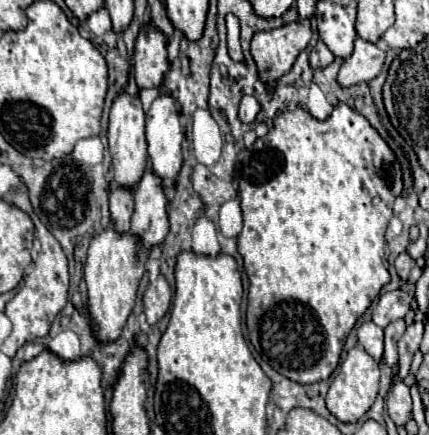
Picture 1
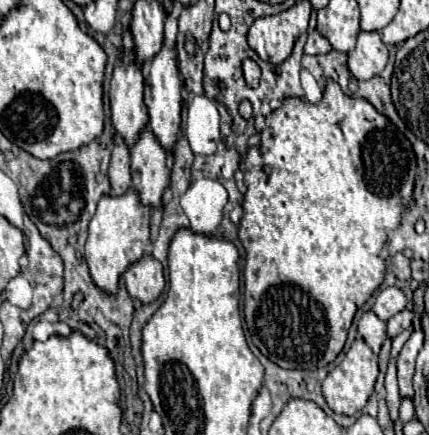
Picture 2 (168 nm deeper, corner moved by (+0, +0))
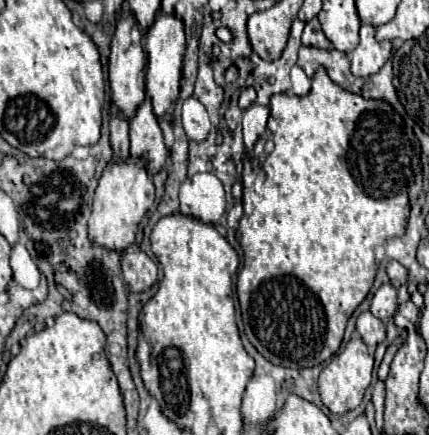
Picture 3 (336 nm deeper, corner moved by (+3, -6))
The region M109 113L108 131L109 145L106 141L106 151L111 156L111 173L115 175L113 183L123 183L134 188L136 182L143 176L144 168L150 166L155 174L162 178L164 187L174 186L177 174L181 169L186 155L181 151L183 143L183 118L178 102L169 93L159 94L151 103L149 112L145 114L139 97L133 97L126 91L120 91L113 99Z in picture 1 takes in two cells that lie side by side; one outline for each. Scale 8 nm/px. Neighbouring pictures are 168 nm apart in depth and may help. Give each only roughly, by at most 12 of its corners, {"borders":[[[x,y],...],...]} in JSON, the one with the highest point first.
{"borders":[[[120,91],[109,113],[113,183],[134,188],[148,162],[146,114]],[[159,94],[146,114],[148,162],[174,186],[186,155],[178,102]]]}

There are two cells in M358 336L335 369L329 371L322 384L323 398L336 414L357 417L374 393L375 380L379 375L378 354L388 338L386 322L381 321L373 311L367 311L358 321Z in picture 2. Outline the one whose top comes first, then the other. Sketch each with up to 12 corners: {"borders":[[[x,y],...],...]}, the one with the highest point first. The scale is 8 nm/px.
{"borders":[[[372,310],[358,322],[358,336],[378,355],[386,322]],[[356,338],[327,373],[322,394],[336,414],[360,415],[374,393],[378,355]]]}

